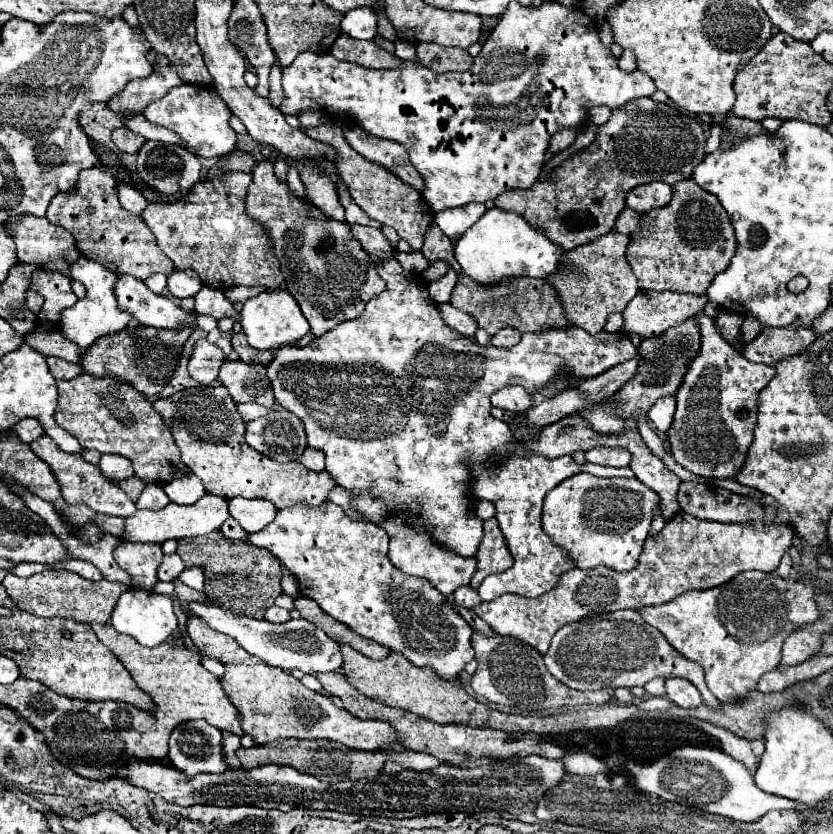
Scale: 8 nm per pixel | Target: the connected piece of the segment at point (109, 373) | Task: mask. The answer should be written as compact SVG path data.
M132 325L118 333L106 335L98 339L90 349L86 349L80 357L82 373L88 373L96 379L112 377L120 383L130 385L142 397L152 399L160 397L162 389L168 385L170 377L174 375L178 361L182 357L182 347L186 339L192 335L192 327L186 329L156 329L148 325Z

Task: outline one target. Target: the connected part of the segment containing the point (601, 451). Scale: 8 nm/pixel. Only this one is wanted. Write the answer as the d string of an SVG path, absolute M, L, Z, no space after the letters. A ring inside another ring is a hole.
M594 447L586 451L586 461L610 467L628 467L632 453L626 447Z

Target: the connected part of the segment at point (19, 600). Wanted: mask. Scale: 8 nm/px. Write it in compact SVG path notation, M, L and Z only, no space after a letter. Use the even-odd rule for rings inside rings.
M46 569L44 573L38 573L34 577L22 579L16 575L6 575L2 585L6 587L8 595L14 599L14 603L36 617L62 617L62 619L74 619L78 623L108 623L110 621L110 613L114 611L114 605L118 603L118 597L122 593L126 593L128 585L120 583L120 581L98 581L98 583L90 583L70 571L54 571L54 569Z

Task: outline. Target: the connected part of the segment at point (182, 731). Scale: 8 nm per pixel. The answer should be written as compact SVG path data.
M204 719L186 721L170 735L168 757L186 775L222 773L228 769L222 755L222 733Z

